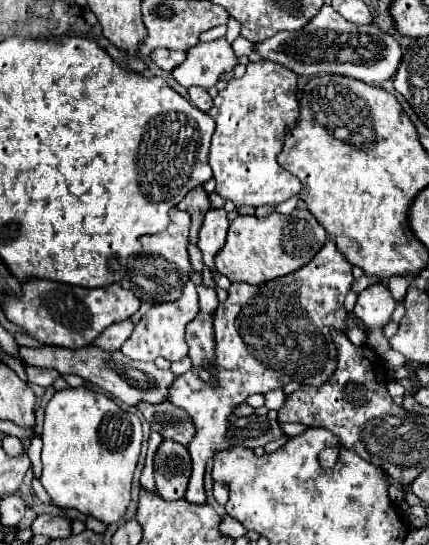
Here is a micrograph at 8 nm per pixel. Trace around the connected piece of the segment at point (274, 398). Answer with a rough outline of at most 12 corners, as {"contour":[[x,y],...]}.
{"contour":[[281,389],[265,395],[267,409],[279,409],[285,401]]}

